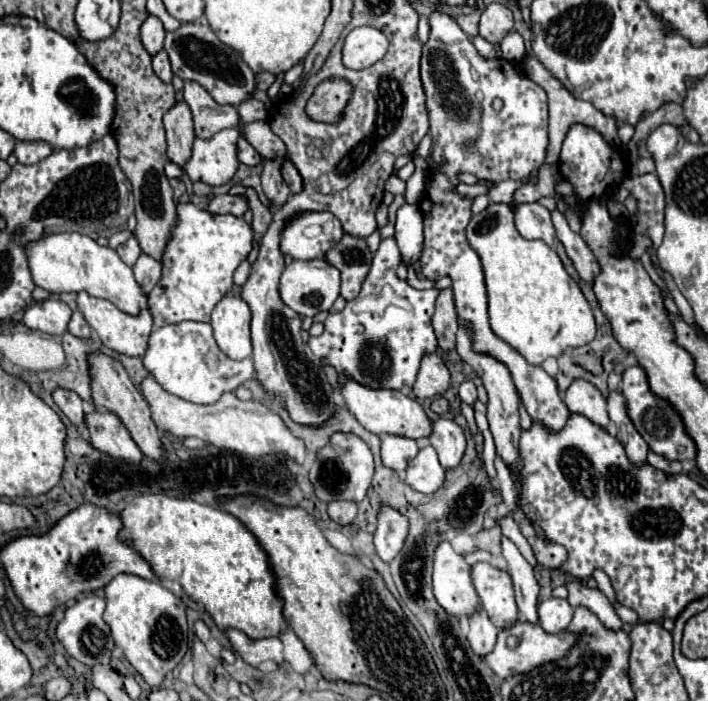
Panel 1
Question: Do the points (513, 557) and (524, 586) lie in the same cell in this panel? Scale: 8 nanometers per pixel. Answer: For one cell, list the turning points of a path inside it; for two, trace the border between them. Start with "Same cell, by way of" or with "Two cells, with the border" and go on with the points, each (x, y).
Same cell, by way of (524, 571)

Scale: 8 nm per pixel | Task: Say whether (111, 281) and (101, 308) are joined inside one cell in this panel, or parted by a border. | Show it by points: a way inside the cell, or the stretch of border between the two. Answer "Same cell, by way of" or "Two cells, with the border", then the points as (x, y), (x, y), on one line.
Two cells, with the border (75, 295), (85, 291), (92, 295), (92, 297), (108, 299), (120, 311), (133, 316), (138, 316), (140, 311), (149, 309)

